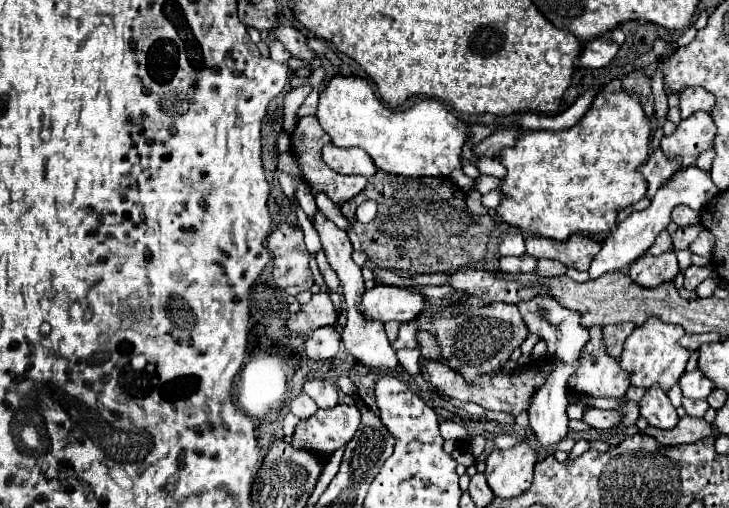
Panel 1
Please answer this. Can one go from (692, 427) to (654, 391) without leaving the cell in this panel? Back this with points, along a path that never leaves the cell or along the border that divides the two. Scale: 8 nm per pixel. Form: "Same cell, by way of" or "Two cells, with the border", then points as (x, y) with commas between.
Two cells, with the border (648, 425), (654, 426), (658, 429), (670, 430), (673, 429), (679, 423), (680, 419)

